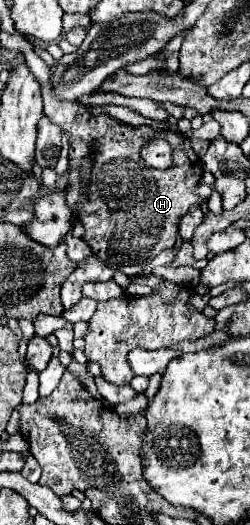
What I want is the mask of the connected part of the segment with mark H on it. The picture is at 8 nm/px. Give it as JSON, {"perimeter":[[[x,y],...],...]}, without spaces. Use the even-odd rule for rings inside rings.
{"perimeter":[[[27,46],[23,50],[25,54],[25,64],[31,70],[31,74],[37,78],[41,86],[41,94],[43,98],[43,113],[51,122],[55,122],[67,136],[69,136],[69,172],[67,172],[67,190],[65,190],[65,200],[67,206],[71,210],[75,210],[79,222],[85,228],[85,242],[93,248],[93,254],[97,258],[101,258],[103,262],[107,262],[107,266],[111,266],[113,270],[119,270],[127,276],[137,276],[143,272],[143,266],[149,264],[157,254],[161,254],[163,250],[169,250],[175,246],[175,238],[177,238],[177,226],[179,226],[179,218],[183,214],[187,214],[187,210],[195,204],[201,204],[203,200],[199,196],[193,194],[195,186],[201,182],[201,174],[203,174],[203,162],[201,158],[193,152],[191,142],[185,134],[179,134],[175,130],[157,130],[151,126],[131,126],[125,122],[119,122],[117,118],[109,116],[109,114],[93,114],[89,112],[87,106],[77,104],[77,102],[59,102],[55,96],[49,94],[49,66],[45,64],[43,58],[39,58],[31,46]],[[147,136],[153,138],[167,138],[171,142],[173,148],[173,156],[175,156],[175,166],[171,166],[171,170],[161,172],[155,170],[151,166],[147,166],[143,162],[143,158],[139,156],[139,148],[143,146],[143,142],[147,140]],[[83,158],[91,158],[93,166],[91,166],[91,178],[89,178],[89,188],[87,192],[81,192],[81,162]],[[115,188],[125,188],[123,196],[115,194]]]}

